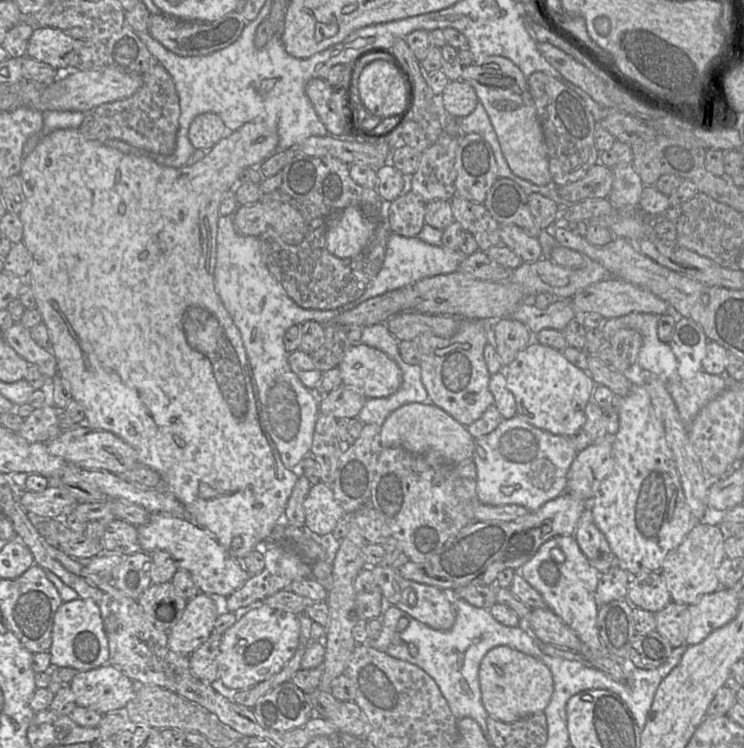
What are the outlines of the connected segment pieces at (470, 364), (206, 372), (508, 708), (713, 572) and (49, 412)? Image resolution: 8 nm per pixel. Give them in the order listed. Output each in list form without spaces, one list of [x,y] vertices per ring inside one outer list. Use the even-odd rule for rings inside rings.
[[[461,319],[457,332],[451,337],[422,334],[417,338],[421,381],[429,400],[463,426],[479,419],[494,403],[494,397],[488,388],[491,374],[483,355],[485,345],[491,341],[492,322],[494,321]]]
[[[248,122],[239,129],[228,132],[228,135],[221,139],[212,147],[204,158],[192,165],[186,165],[181,168],[163,166],[156,163],[150,157],[137,154],[125,154],[114,148],[105,146],[103,143],[85,138],[78,129],[57,129],[43,137],[34,150],[23,159],[20,177],[23,182],[25,194],[25,205],[18,215],[23,225],[22,242],[32,256],[32,265],[25,281],[29,283],[36,300],[36,308],[41,313],[42,322],[46,325],[50,339],[52,341],[52,354],[57,364],[57,376],[60,376],[70,384],[72,399],[78,402],[85,413],[85,422],[93,429],[102,429],[110,431],[125,442],[130,444],[137,452],[137,460],[140,465],[145,465],[157,471],[163,480],[163,489],[174,495],[185,507],[188,512],[188,518],[194,521],[200,527],[206,529],[215,537],[218,543],[228,553],[236,559],[244,559],[256,547],[264,542],[273,532],[279,517],[284,514],[288,499],[301,474],[300,471],[291,471],[287,469],[280,458],[279,452],[271,439],[270,435],[264,429],[259,421],[257,412],[257,386],[253,377],[251,366],[243,345],[242,336],[231,318],[229,312],[224,307],[222,300],[215,291],[214,270],[216,266],[216,238],[219,219],[219,206],[223,196],[229,190],[235,190],[239,183],[240,173],[248,167],[258,167],[263,161],[274,154],[278,148],[279,137],[275,129],[268,129],[263,122]]]
[[[505,645],[494,647],[485,654],[478,677],[482,703],[488,715],[506,723],[543,712],[553,693],[549,668],[536,657]]]
[[[696,522],[691,527],[678,547],[667,555],[659,570],[671,601],[689,606],[702,595],[720,588],[717,570],[725,558],[723,543],[726,537],[727,534],[719,525]]]
[[[50,402],[34,409],[32,414],[24,419],[17,433],[29,443],[47,443],[61,433],[57,413],[58,409]]]

